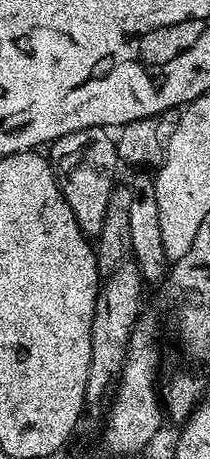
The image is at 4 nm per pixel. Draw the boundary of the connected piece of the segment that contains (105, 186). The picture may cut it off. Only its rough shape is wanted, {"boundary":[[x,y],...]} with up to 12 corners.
{"boundary":[[98,126],[47,147],[78,228],[98,236],[117,185],[113,135]]}

